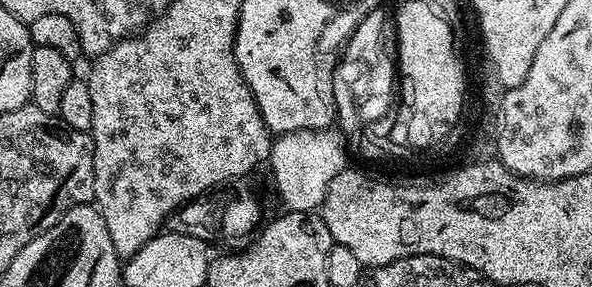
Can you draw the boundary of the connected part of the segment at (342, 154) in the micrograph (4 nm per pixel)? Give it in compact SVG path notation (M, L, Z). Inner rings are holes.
M342 130L290 131L272 142L269 168L275 178L275 187L283 198L283 207L289 211L318 212L322 208L329 185L337 173L347 166L349 144Z

